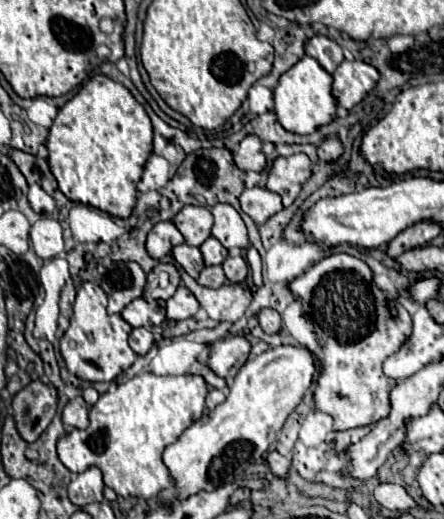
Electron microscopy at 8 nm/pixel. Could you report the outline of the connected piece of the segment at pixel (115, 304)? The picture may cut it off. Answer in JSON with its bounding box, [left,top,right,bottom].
[101,262,145,314]

